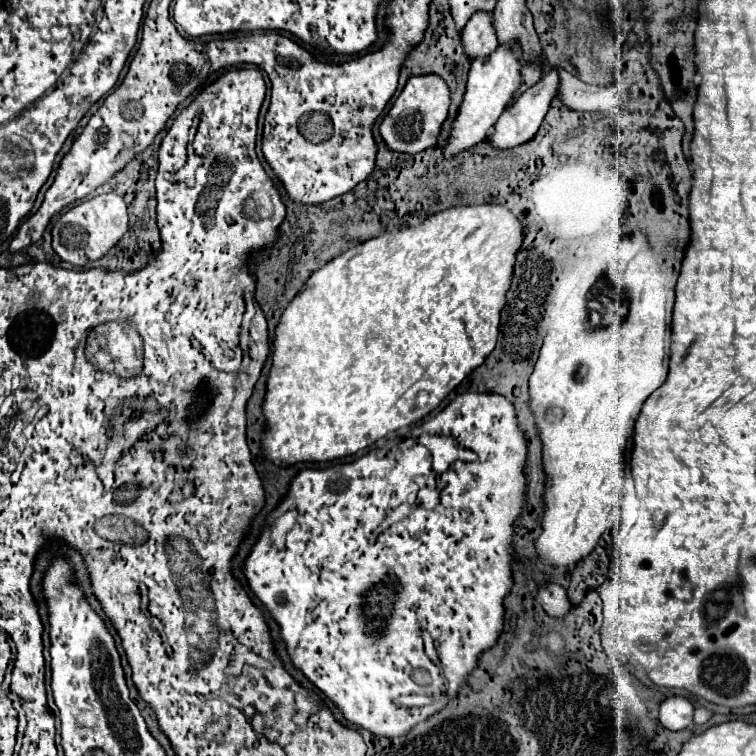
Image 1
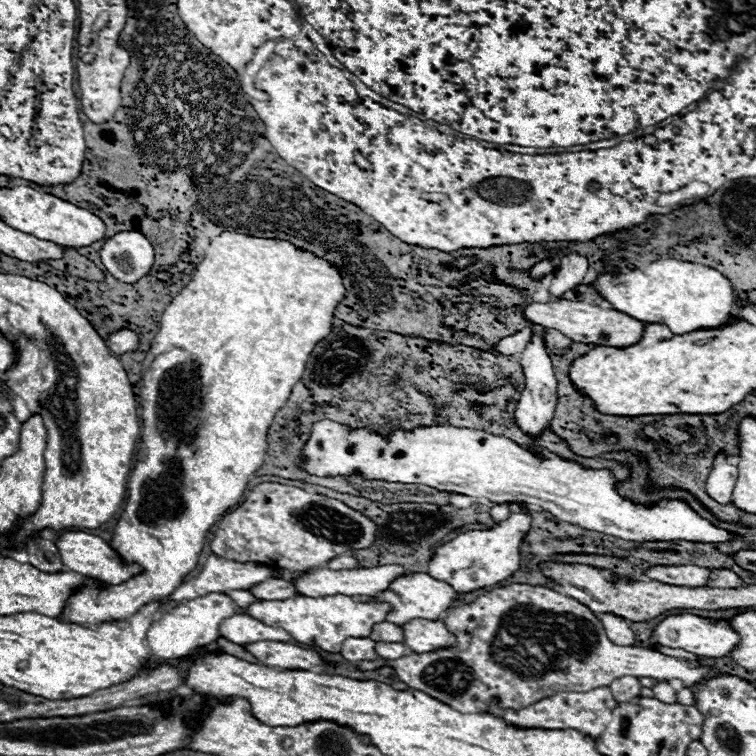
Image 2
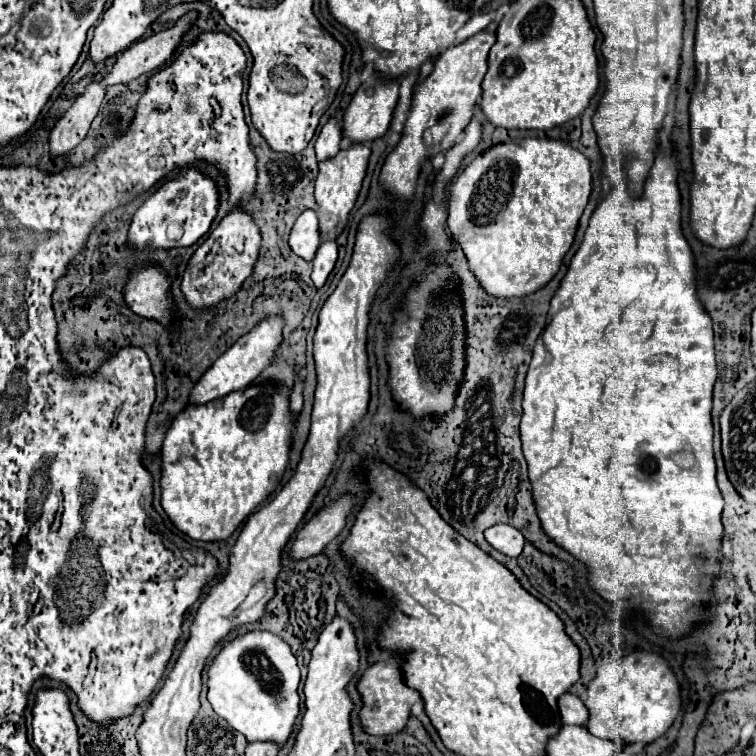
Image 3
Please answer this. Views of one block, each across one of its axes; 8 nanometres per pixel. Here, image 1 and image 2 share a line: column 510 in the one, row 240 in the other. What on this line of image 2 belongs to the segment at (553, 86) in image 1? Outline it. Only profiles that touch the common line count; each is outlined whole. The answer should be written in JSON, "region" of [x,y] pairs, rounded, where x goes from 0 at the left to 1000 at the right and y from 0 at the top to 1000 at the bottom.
{"region":[[[180,304],[156,307],[138,317],[132,344],[151,368],[175,376],[201,357],[204,328]]]}

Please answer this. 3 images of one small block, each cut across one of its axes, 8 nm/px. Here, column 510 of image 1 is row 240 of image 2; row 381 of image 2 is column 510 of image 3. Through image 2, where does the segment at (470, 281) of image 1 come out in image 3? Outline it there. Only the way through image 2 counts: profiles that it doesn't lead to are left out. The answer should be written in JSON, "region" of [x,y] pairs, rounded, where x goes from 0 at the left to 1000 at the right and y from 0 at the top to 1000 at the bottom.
{"region":[[[688,183],[632,204],[603,235],[595,254],[593,304],[619,341],[619,354],[653,394],[690,394],[725,376],[759,320],[765,291],[780,259],[780,214],[743,185]]]}

